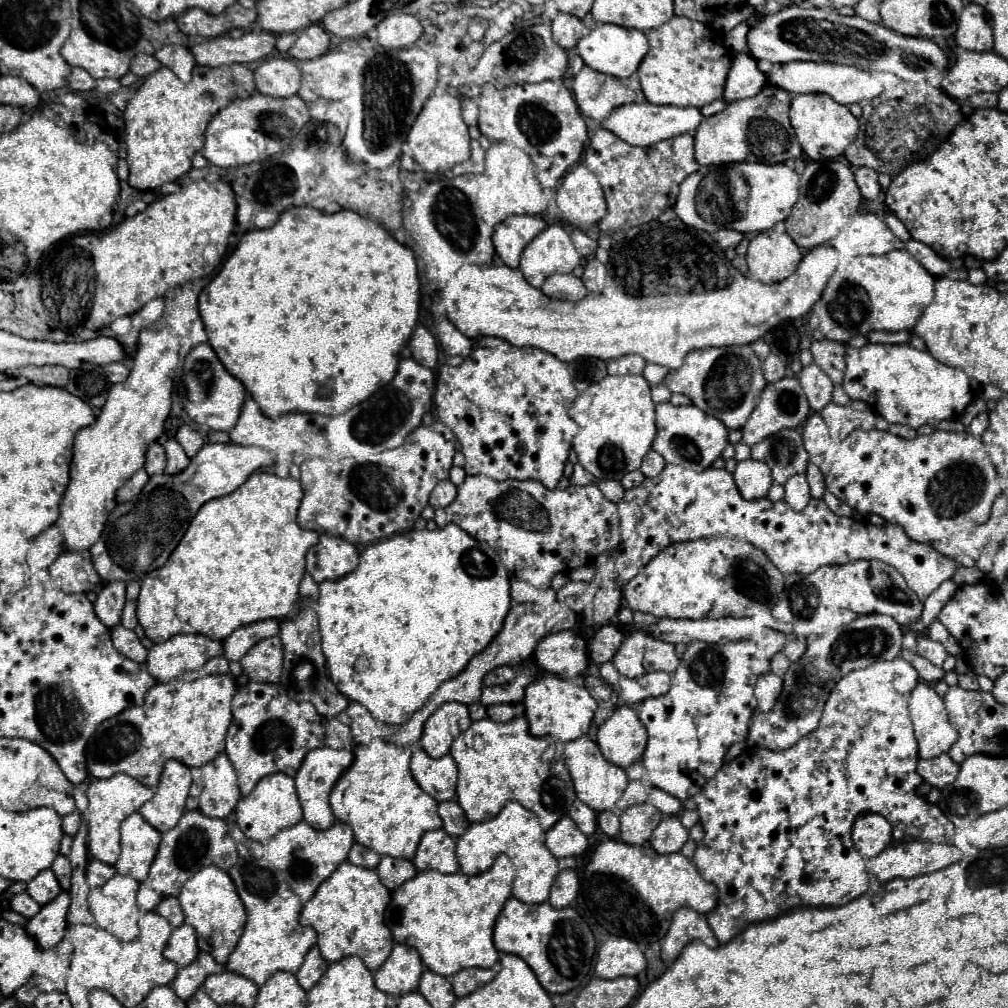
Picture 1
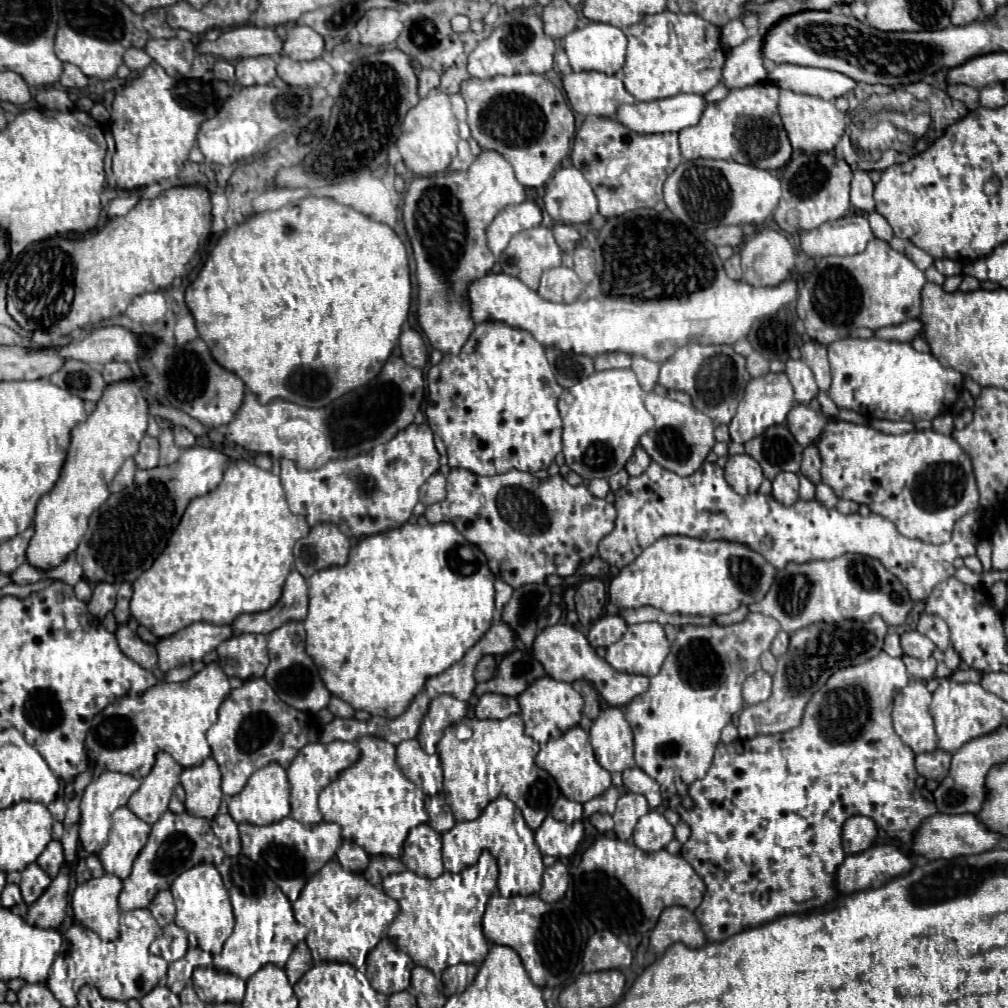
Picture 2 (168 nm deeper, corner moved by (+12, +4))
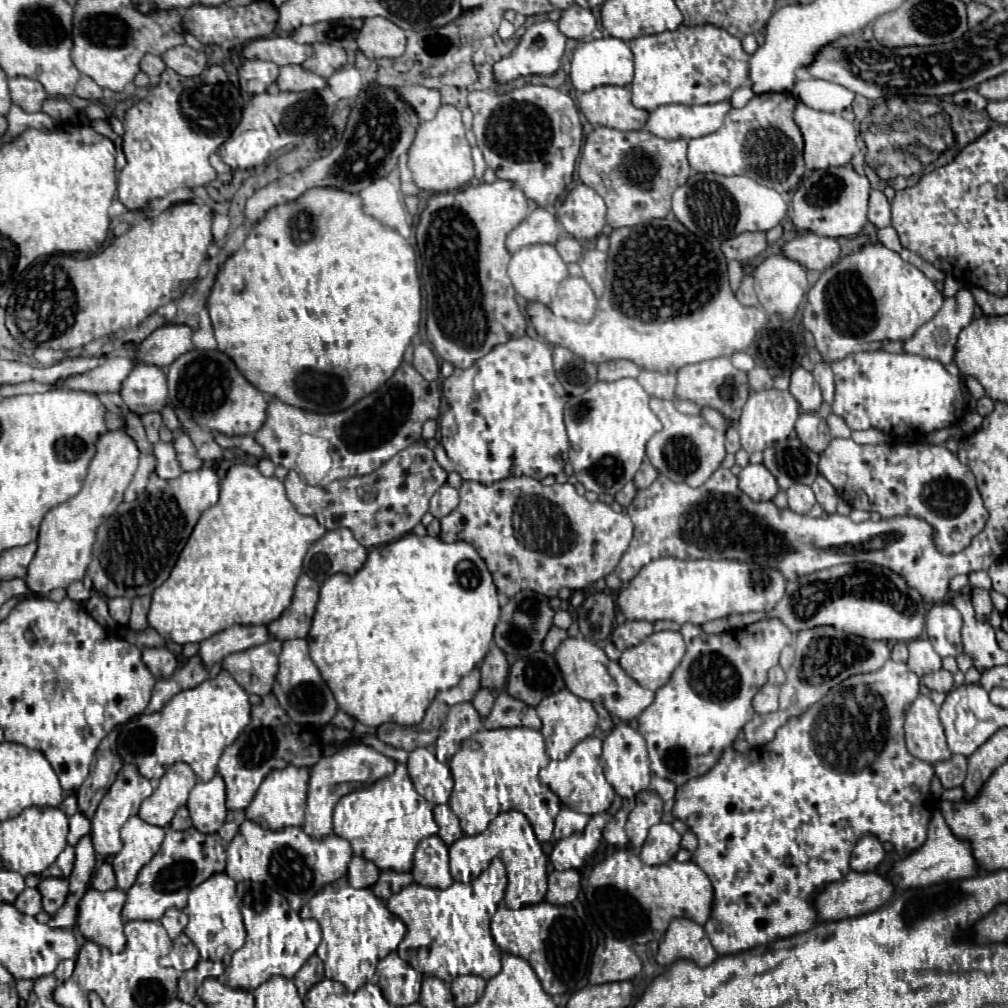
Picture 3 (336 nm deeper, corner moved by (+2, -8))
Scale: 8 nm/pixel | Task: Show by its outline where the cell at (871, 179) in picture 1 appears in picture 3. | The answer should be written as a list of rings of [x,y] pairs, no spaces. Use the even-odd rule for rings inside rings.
[[[872,191],[870,193],[870,203],[868,203],[868,221],[872,225],[888,227],[890,225],[890,203],[884,197],[882,191]]]

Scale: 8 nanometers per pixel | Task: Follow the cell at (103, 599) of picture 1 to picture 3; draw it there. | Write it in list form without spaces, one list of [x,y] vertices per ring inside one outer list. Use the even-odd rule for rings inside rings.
[[[114,597],[108,599],[108,607],[110,607],[110,615],[118,625],[128,625],[128,617],[130,617],[130,599],[124,597]]]

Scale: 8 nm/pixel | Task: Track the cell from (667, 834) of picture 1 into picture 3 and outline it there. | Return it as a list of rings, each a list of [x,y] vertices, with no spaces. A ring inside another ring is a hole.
[[[658,823],[650,827],[640,859],[646,865],[660,865],[674,859],[678,849],[680,849],[680,835],[674,831],[674,827],[668,823]]]

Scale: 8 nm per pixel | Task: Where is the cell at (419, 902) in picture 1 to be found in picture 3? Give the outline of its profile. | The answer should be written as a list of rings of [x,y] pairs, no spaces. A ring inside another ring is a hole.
[[[494,859],[490,867],[470,883],[454,883],[448,889],[434,889],[412,883],[390,897],[390,913],[400,917],[408,927],[404,935],[408,963],[422,975],[438,977],[446,983],[458,975],[480,975],[484,979],[498,975],[500,949],[490,935],[492,915],[488,907],[496,907],[500,903],[506,885],[506,869],[500,859]]]

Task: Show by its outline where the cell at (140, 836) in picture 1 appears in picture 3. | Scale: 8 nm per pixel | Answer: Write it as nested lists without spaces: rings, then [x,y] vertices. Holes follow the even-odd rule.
[[[134,815],[122,825],[120,835],[124,849],[112,859],[112,867],[118,889],[128,891],[134,885],[138,871],[154,857],[154,853],[158,853],[164,839],[164,829],[148,825]]]

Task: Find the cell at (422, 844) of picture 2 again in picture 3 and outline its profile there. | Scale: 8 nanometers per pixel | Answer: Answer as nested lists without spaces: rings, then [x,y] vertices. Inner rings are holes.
[[[438,835],[426,837],[418,843],[412,875],[416,883],[426,887],[446,889],[452,885],[452,875],[448,869],[448,847]]]

